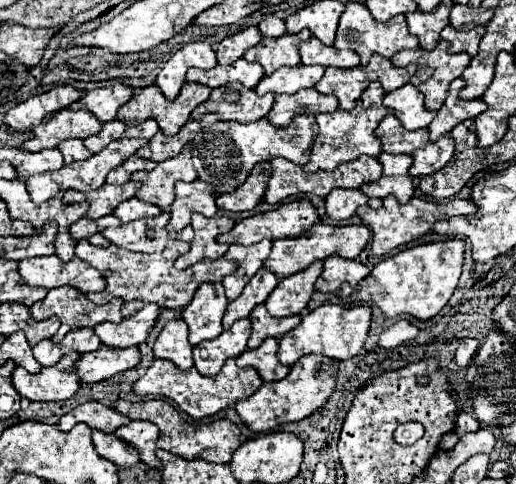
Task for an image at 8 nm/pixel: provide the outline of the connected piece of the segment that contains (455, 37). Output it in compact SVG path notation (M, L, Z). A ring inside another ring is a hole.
M448 25L444 31L442 31L442 39L446 39L450 43L448 51L450 53L468 53L472 57L476 57L478 53L478 43L482 39L482 35L486 33L484 27L476 27L472 31L458 31L458 29L452 29L452 25Z

